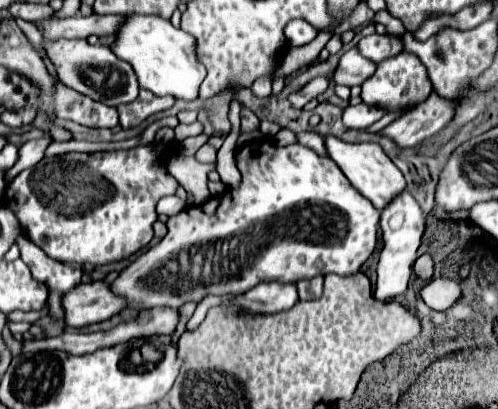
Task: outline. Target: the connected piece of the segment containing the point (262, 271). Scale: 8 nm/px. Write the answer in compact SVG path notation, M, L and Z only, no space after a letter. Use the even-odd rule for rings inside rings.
M259 137L253 139L249 143L237 145L235 149L235 163L237 169L241 171L241 183L237 189L229 189L217 197L209 197L205 203L201 205L189 205L185 207L181 213L169 217L167 221L167 235L153 247L149 247L147 251L143 251L135 261L131 261L125 269L121 269L119 277L111 283L111 287L115 287L115 291L119 291L119 295L127 295L127 299L131 299L131 303L135 301L135 311L145 311L145 309L153 309L153 307L171 307L171 309L179 309L181 305L185 305L187 301L199 303L203 301L207 295L239 295L243 291L249 291L251 287L255 287L261 281L277 281L277 283L297 283L301 279L313 279L315 275L327 275L327 273L337 273L337 275L351 275L357 273L359 267L369 259L369 255L375 249L377 243L377 227L379 227L379 211L371 205L371 201L367 201L357 189L351 187L351 183L345 179L345 175L341 173L341 169L327 157L327 155L317 155L315 151L311 151L309 147L303 147L299 143L293 145L285 145L279 147L275 145L275 141L271 137ZM215 245L223 245L219 249L217 255L207 257L207 263L201 259L195 259L197 255L201 257L203 253L209 253L209 249L215 249Z

